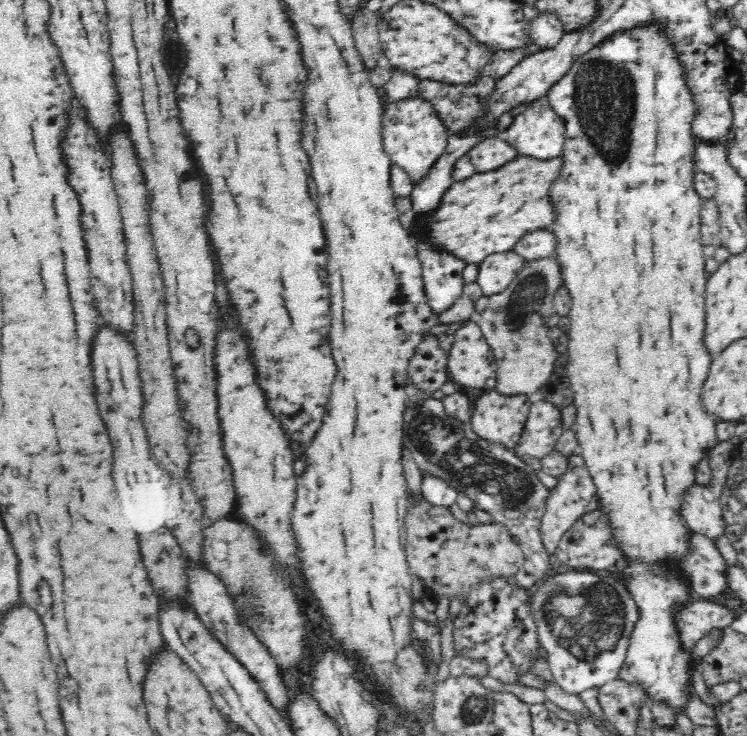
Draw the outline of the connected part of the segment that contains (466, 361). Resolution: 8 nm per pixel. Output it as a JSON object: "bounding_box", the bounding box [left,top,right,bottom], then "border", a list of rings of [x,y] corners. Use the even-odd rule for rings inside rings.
{"bounding_box":[447,320,497,389],"border":[[[468,320],[453,332],[453,343],[447,354],[447,374],[456,385],[468,389],[484,389],[489,378],[496,378],[497,365],[490,345],[484,338],[479,323]]]}

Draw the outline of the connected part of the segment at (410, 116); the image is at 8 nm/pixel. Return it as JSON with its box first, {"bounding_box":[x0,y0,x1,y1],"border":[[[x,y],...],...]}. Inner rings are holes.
{"bounding_box":[381,98,449,184],"border":[[[406,98],[400,102],[390,100],[381,119],[383,147],[391,163],[402,168],[412,184],[422,182],[431,174],[436,160],[444,154],[449,138],[449,132],[434,107],[423,98]]]}

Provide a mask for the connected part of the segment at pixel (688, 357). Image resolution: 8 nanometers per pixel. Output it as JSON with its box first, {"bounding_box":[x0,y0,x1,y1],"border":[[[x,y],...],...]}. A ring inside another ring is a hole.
{"bounding_box":[546,22,719,711],"border":[[[650,22],[650,24],[646,24],[646,26],[636,26],[636,28],[630,28],[630,30],[616,32],[611,38],[604,39],[601,43],[592,48],[592,50],[588,51],[580,60],[574,62],[572,68],[568,71],[568,74],[566,74],[564,78],[561,78],[552,88],[550,88],[546,97],[549,100],[552,110],[559,116],[560,119],[563,120],[563,123],[566,126],[566,142],[564,142],[564,150],[562,150],[562,168],[560,168],[560,172],[558,172],[556,180],[550,184],[550,192],[548,192],[548,196],[550,196],[550,204],[554,206],[554,212],[556,212],[556,216],[554,216],[554,224],[550,226],[550,228],[552,228],[552,232],[554,232],[554,236],[558,238],[558,242],[555,244],[554,255],[557,258],[558,264],[560,265],[562,282],[564,282],[563,285],[568,288],[568,292],[570,292],[570,296],[572,298],[572,310],[570,310],[570,322],[572,322],[572,326],[570,326],[570,334],[568,334],[570,338],[568,338],[568,370],[566,370],[566,372],[568,372],[568,376],[570,376],[570,384],[572,384],[572,388],[574,388],[573,392],[575,400],[573,401],[573,406],[576,408],[576,416],[575,424],[572,426],[572,428],[574,428],[575,432],[577,433],[577,438],[580,445],[579,453],[583,458],[583,464],[585,465],[586,470],[590,473],[590,476],[593,478],[594,484],[598,484],[596,488],[598,489],[597,494],[601,502],[601,508],[610,516],[610,523],[612,523],[614,533],[616,533],[616,541],[620,541],[620,545],[624,547],[624,551],[626,551],[626,555],[628,555],[630,566],[628,566],[628,568],[622,572],[624,586],[626,586],[628,591],[630,591],[630,594],[632,594],[641,614],[640,619],[634,628],[632,638],[630,638],[630,648],[627,651],[624,664],[620,667],[618,679],[644,685],[644,687],[646,687],[646,691],[650,693],[650,697],[652,697],[654,702],[661,700],[676,711],[684,710],[685,700],[690,692],[690,684],[688,684],[688,680],[690,680],[690,678],[689,674],[687,673],[687,670],[689,669],[690,653],[684,653],[684,651],[682,651],[682,646],[680,646],[680,641],[675,626],[673,625],[671,614],[680,605],[685,605],[686,603],[692,601],[692,597],[689,595],[690,590],[687,587],[687,584],[685,584],[685,582],[679,578],[679,574],[677,574],[677,572],[664,572],[664,574],[661,574],[661,572],[655,568],[655,564],[661,563],[662,561],[667,561],[672,557],[679,557],[687,551],[685,534],[688,532],[688,526],[681,517],[682,515],[680,515],[680,506],[682,506],[681,494],[685,491],[687,486],[690,486],[695,482],[693,464],[700,461],[701,458],[713,457],[712,449],[714,446],[716,446],[716,444],[719,444],[719,441],[715,432],[717,421],[711,415],[704,416],[706,412],[702,412],[702,406],[700,406],[700,392],[702,392],[702,384],[704,384],[704,380],[706,380],[706,376],[708,376],[708,370],[710,370],[710,362],[712,362],[712,360],[710,360],[710,356],[706,356],[706,350],[702,348],[702,336],[706,312],[705,284],[707,281],[707,275],[704,271],[706,270],[704,267],[704,245],[701,241],[702,235],[700,232],[700,213],[704,198],[702,198],[702,196],[698,194],[698,191],[696,191],[696,188],[694,188],[694,177],[697,176],[699,169],[697,168],[696,164],[696,141],[694,141],[695,136],[692,128],[694,118],[696,118],[696,114],[698,114],[698,105],[696,105],[696,101],[694,101],[695,94],[692,93],[690,84],[688,84],[688,67],[686,67],[686,63],[682,61],[682,55],[680,55],[680,53],[674,49],[676,48],[676,45],[674,45],[674,41],[672,41],[670,38],[671,36],[669,36],[669,32],[667,32],[667,24],[663,24],[663,22]]]}

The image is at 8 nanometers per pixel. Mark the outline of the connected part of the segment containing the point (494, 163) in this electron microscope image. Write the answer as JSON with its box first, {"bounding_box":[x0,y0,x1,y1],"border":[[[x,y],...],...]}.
{"bounding_box":[466,138,518,172],"border":[[[496,138],[475,144],[466,154],[472,160],[476,172],[496,170],[518,156],[514,148],[510,148],[510,144]]]}

